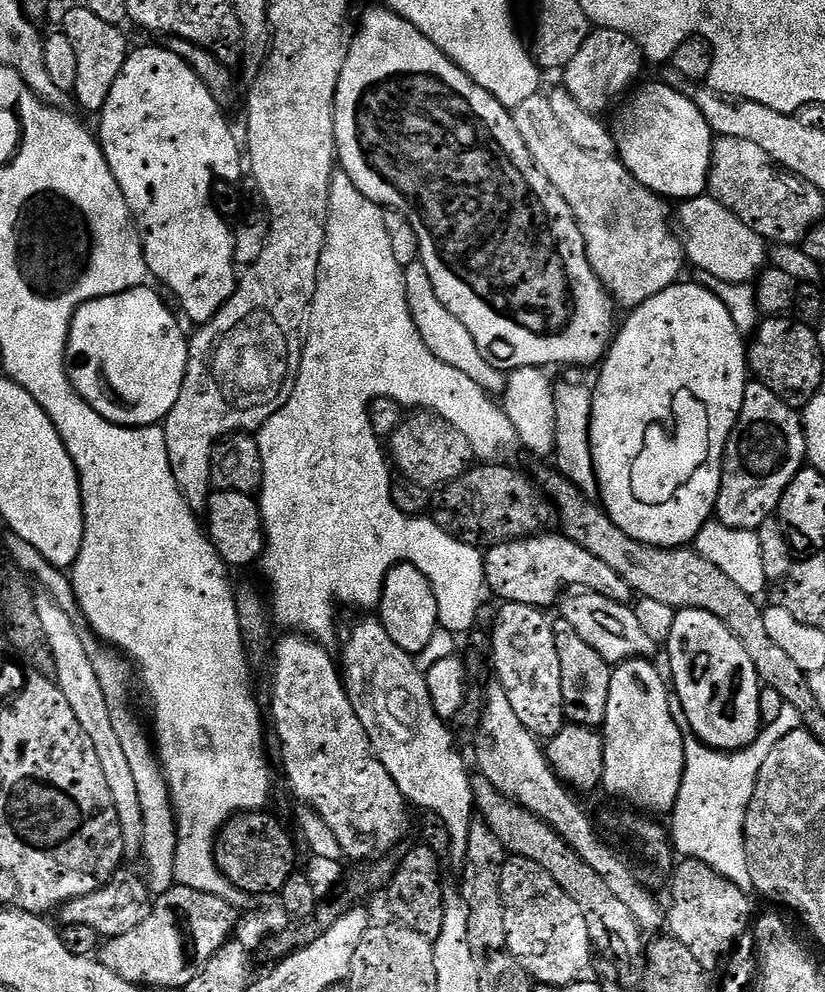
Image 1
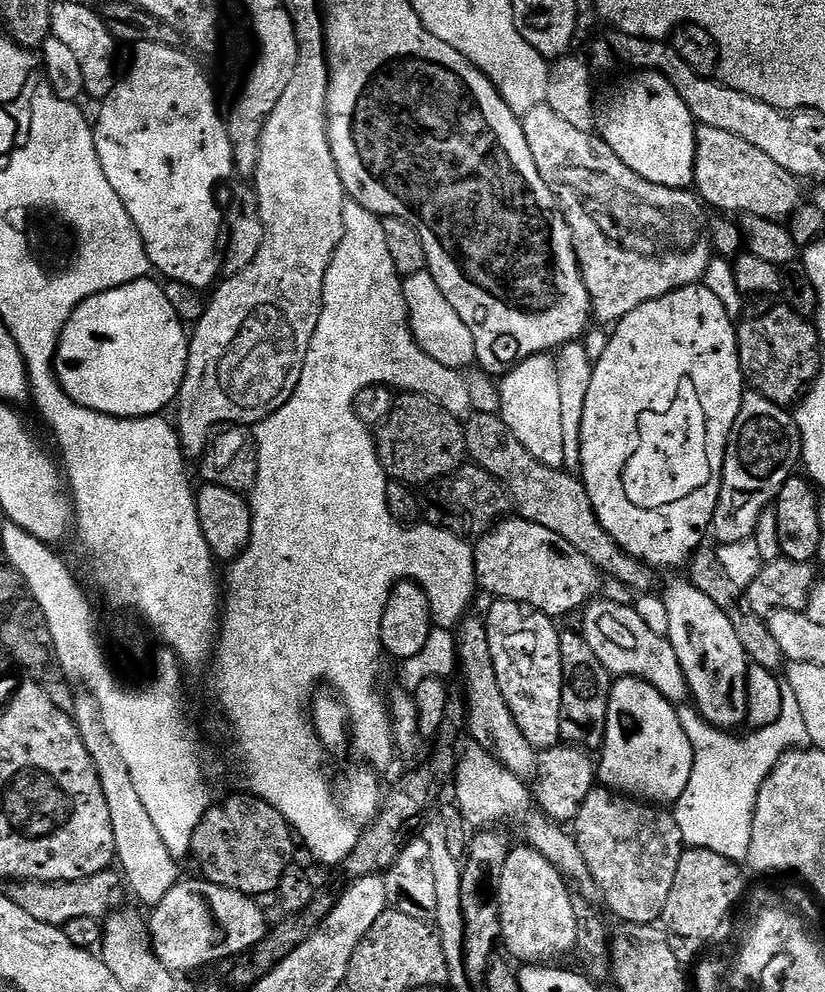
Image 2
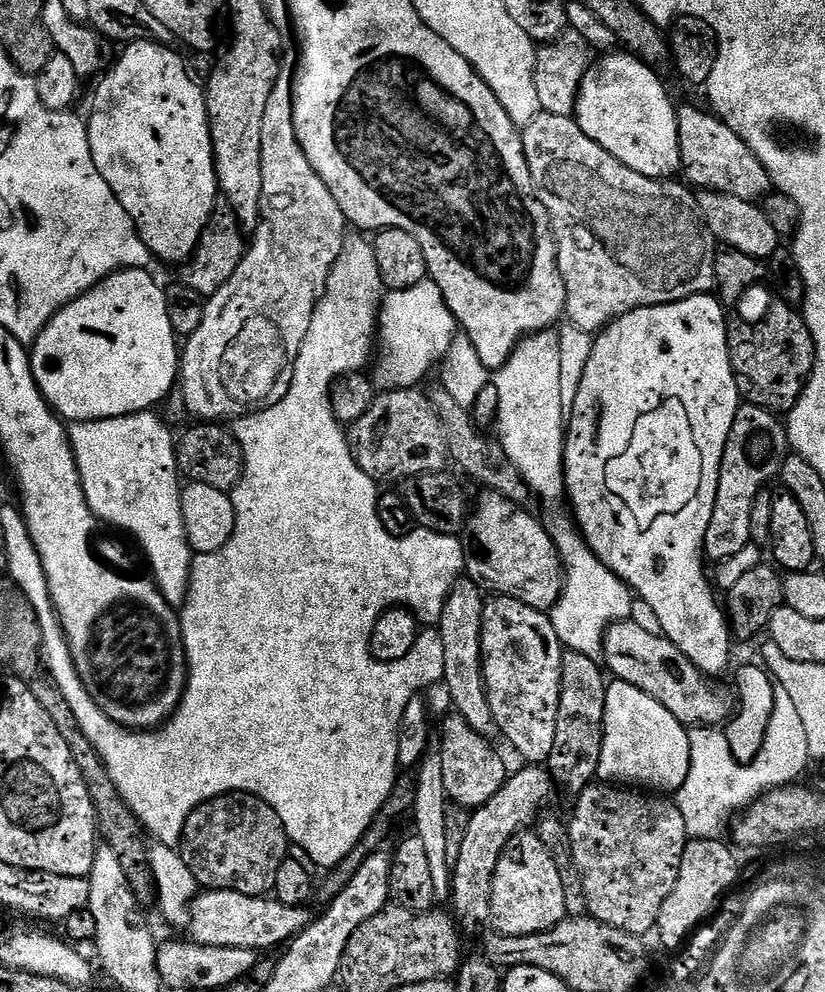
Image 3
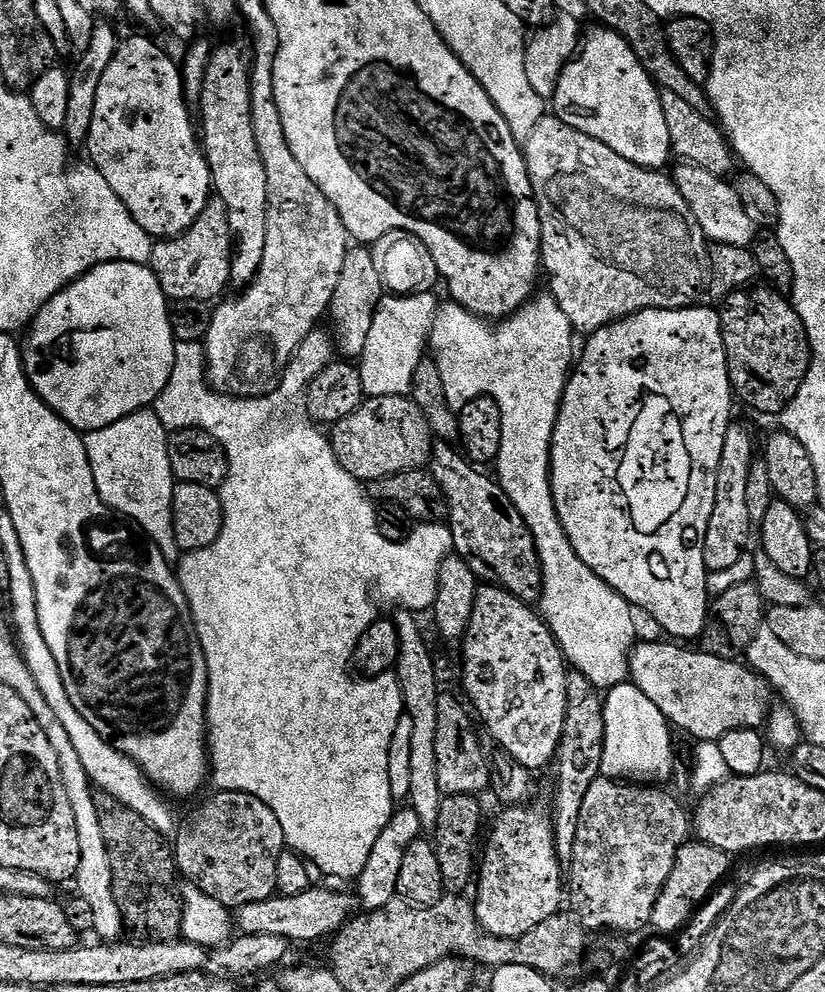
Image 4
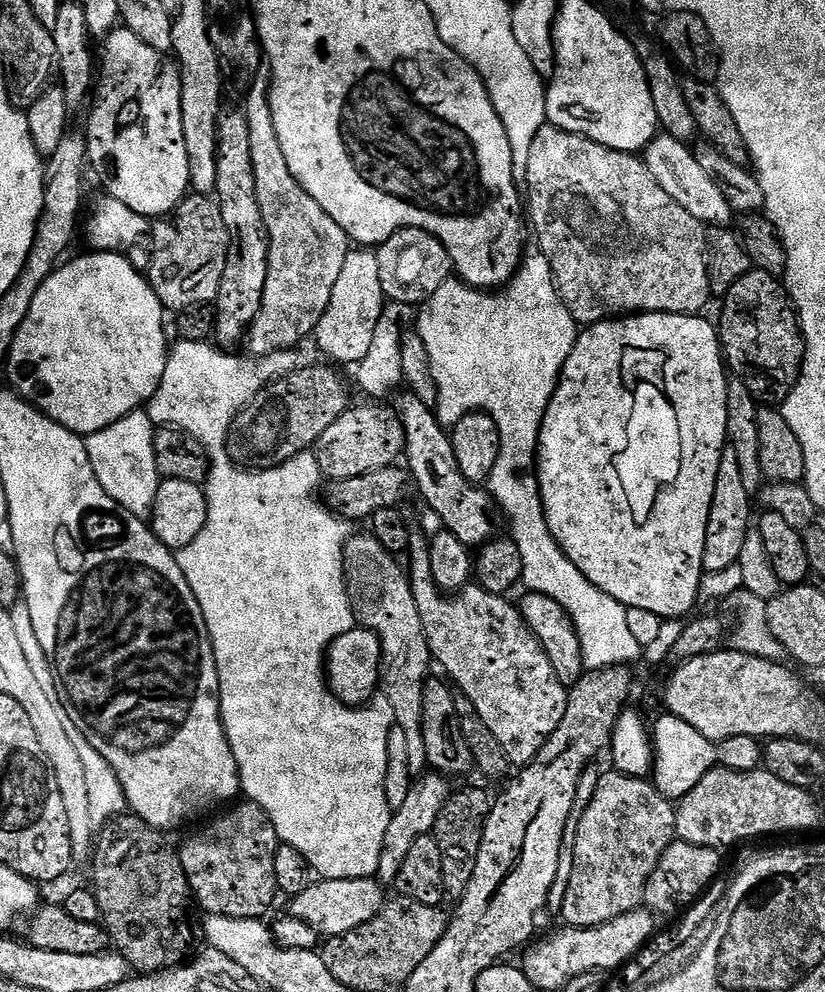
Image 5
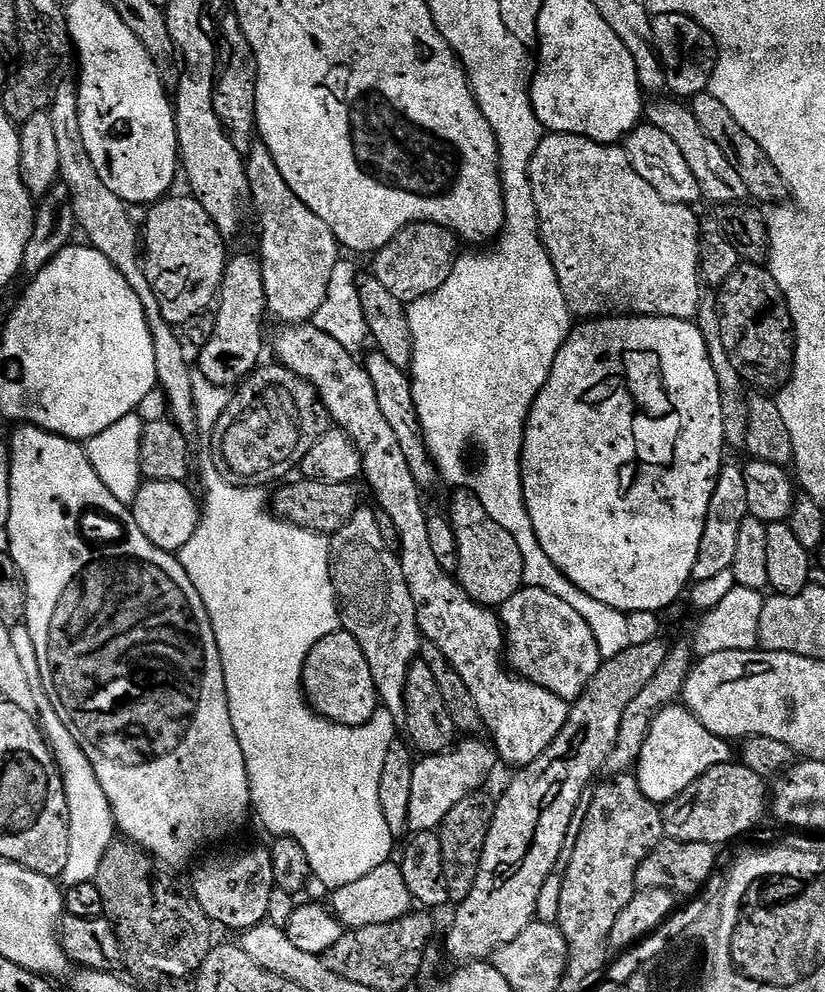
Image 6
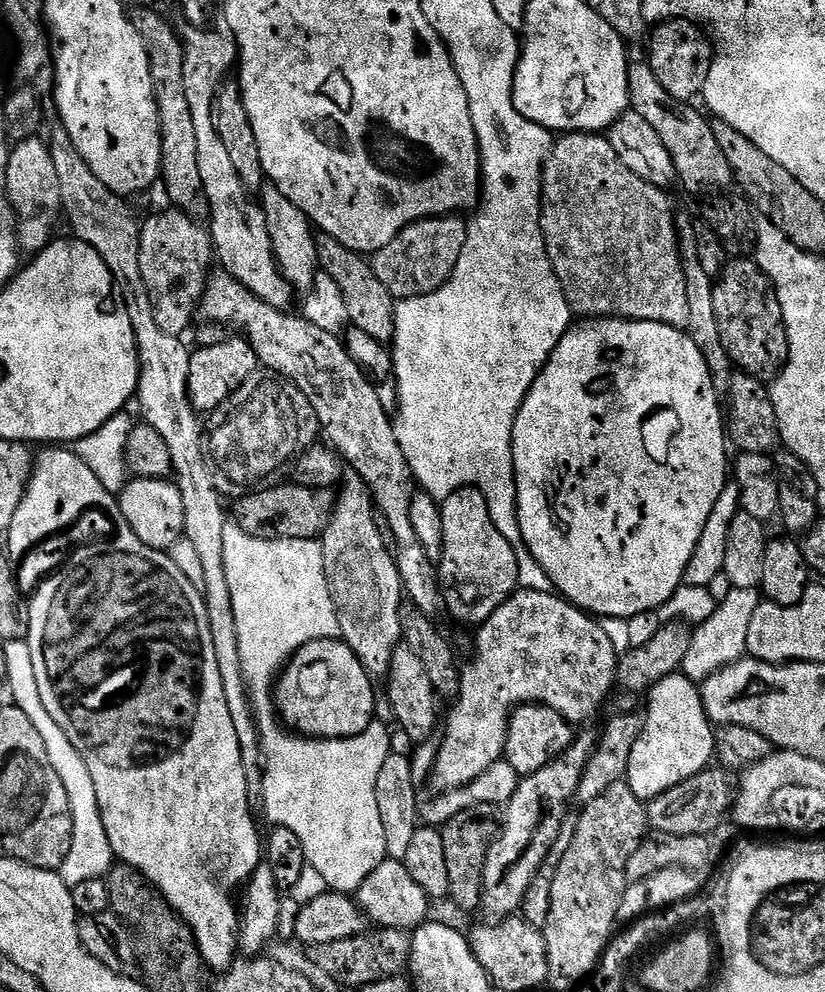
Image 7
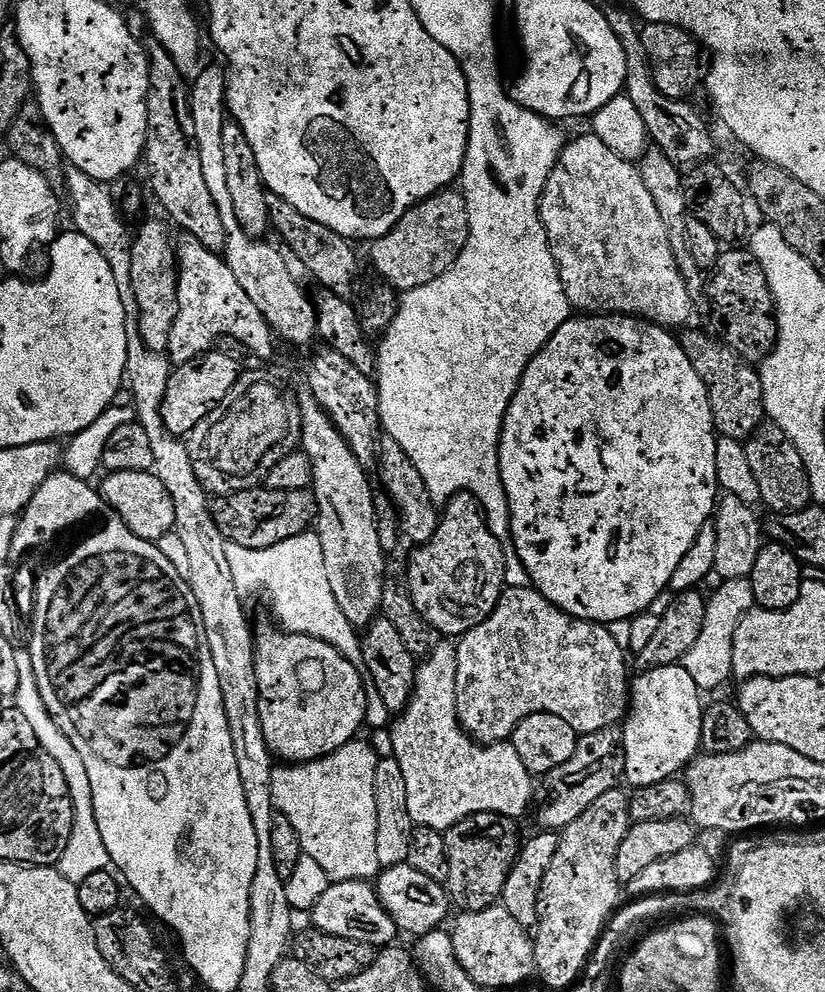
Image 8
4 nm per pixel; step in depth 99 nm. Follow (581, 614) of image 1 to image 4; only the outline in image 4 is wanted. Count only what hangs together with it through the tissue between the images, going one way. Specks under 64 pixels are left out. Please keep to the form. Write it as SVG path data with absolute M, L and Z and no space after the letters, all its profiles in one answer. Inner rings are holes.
M676 642L637 643L630 653L631 683L636 684L638 690L642 690L642 694L646 694L654 706L658 706L658 710L662 710L673 729L680 731L681 728L686 735L693 736L696 742L720 742L730 731L763 729L774 708L772 685L740 660L723 660L703 650L687 652L684 648L687 647Z

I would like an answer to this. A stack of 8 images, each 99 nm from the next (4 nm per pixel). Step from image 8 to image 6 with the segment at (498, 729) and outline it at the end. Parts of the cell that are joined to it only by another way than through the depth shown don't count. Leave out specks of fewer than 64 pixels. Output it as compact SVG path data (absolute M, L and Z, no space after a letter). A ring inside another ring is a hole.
M524 586L498 608L498 615L504 626L506 664L515 675L569 702L576 701L590 686L602 663L598 638L594 638L594 630L586 626L582 614L562 602L562 598ZM484 738L461 739L447 752L440 752L437 756L425 756L413 763L414 779L410 785L408 815L409 833L437 831L442 818L446 818L446 814L450 814L450 810L454 810L454 806L458 806L462 798L485 787L484 783L491 778L492 771L495 770L496 764L498 765L498 757L495 747L487 739L480 739Z

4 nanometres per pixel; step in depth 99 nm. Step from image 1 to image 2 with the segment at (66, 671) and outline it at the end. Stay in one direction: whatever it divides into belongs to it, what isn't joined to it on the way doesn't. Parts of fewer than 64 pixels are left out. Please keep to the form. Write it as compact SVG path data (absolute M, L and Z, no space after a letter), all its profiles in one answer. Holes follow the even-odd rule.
M87 694L77 695L70 715L82 738L82 746L86 746L86 754L92 756L94 766L98 770L98 782L102 782L106 806L110 806L116 860L123 883L127 891L131 895L133 892L142 903L155 906L162 902L162 898L166 898L166 894L175 886L177 880L181 879L182 872L176 869L179 868L178 861L166 850L166 844L159 837L154 822L150 822L150 814L146 814L146 806L142 806L142 798L138 798L138 790L134 790L130 770L126 770L122 754L118 754L114 742L110 742L110 734L106 734L106 726L102 726L102 718L98 714L98 704L94 702L94 698Z

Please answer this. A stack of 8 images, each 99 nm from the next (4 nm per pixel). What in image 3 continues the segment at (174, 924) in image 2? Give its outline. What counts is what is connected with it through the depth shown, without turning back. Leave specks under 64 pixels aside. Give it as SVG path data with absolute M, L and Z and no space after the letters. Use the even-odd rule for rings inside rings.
M204 890L192 901L192 915L186 925L187 931L192 931L191 939L198 944L206 946L238 946L239 948L272 948L275 944L287 945L296 939L301 932L307 930L312 923L313 913L308 913L307 907L286 906L274 898L264 896L247 896L246 894L232 891Z

